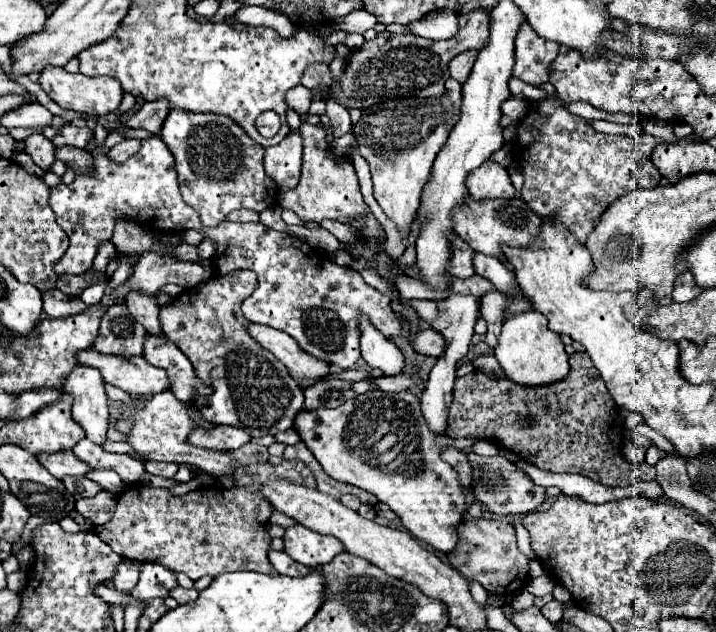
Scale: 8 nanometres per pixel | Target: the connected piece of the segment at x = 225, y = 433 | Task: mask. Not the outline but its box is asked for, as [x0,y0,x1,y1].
[190,425,252,449]

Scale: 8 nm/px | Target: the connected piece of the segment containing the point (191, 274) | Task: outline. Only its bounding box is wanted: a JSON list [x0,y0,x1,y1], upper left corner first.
[110,251,212,299]

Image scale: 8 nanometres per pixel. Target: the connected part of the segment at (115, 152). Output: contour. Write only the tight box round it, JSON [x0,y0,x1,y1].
[108,139,142,163]

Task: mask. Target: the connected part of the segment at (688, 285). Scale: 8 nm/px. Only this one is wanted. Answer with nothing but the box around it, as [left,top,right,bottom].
[672,271,700,303]

